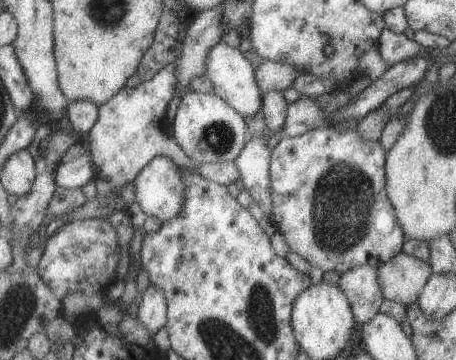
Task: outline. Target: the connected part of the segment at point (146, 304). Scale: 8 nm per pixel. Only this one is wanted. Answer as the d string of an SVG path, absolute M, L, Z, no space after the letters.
M153 285L139 297L138 319L144 324L147 332L154 337L161 328L166 326L168 306L165 295Z

